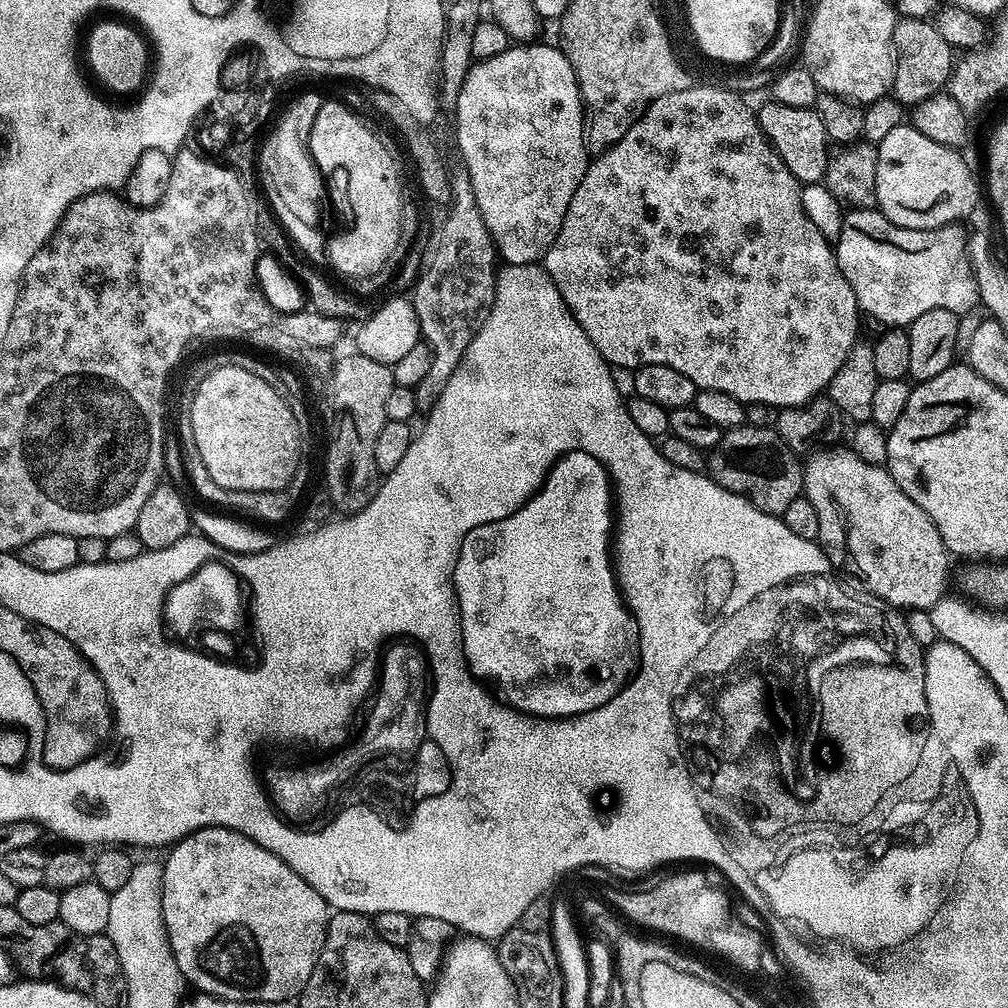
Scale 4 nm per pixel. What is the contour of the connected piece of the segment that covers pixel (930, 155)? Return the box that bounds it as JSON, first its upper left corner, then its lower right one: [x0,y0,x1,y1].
[875,122,982,228]

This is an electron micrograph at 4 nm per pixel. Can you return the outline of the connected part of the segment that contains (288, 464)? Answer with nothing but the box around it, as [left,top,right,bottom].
[190,366,300,490]

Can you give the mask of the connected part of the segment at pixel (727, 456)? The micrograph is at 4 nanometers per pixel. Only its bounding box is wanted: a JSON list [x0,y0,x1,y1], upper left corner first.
[706,426,804,517]

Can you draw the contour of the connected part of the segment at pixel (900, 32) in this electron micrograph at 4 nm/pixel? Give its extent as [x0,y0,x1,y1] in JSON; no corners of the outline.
[892,19,954,106]

